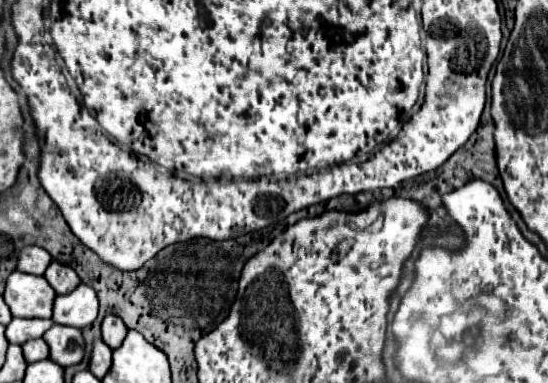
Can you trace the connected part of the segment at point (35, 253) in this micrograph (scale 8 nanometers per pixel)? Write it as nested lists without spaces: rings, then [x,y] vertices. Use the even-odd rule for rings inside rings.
[[[27,246],[21,250],[19,254],[19,264],[17,270],[27,272],[27,274],[35,274],[35,276],[43,276],[43,272],[47,270],[47,266],[51,264],[51,254],[39,246]]]

